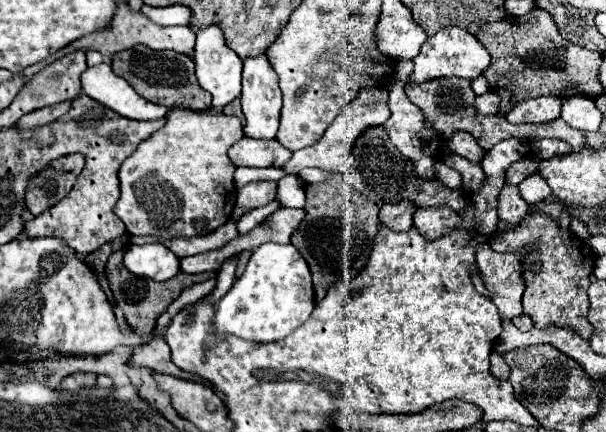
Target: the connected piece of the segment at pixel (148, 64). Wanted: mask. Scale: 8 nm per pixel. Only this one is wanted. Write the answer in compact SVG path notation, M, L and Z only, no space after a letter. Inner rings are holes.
M136 46L132 50L124 50L118 52L112 58L112 70L116 76L124 78L142 98L146 98L152 104L160 104L160 106L178 106L178 108L188 108L188 110L210 110L212 108L212 100L210 94L206 90L200 88L196 74L184 74L184 70L190 68L192 62L188 56L172 52L172 50L150 50L146 46ZM172 64L174 64L174 72L172 72Z

